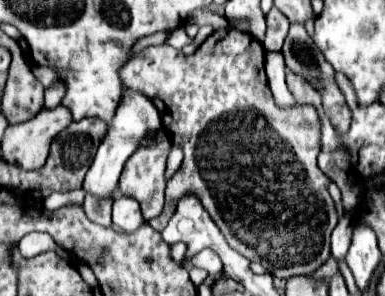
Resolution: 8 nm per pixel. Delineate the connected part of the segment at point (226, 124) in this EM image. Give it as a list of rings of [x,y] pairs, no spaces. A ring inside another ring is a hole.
[[[220,28],[190,56],[184,56],[170,44],[146,46],[124,64],[120,78],[126,88],[134,88],[154,102],[162,126],[184,154],[182,168],[166,184],[162,214],[150,220],[154,230],[162,232],[166,228],[178,198],[190,190],[202,200],[228,244],[248,260],[262,262],[268,272],[278,278],[314,272],[330,258],[330,234],[336,226],[336,210],[328,192],[330,180],[316,164],[320,152],[320,124],[316,110],[312,106],[278,108],[278,104],[274,104],[264,72],[264,48],[254,36],[234,28]]]

